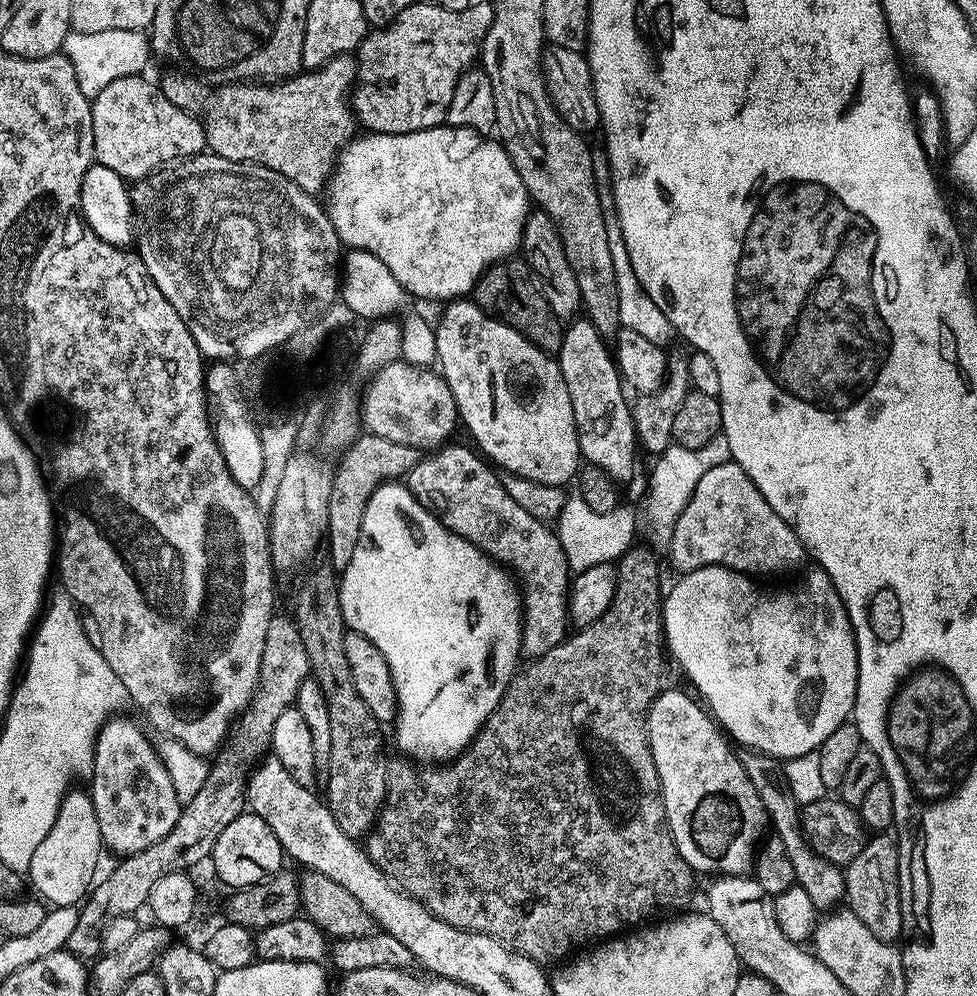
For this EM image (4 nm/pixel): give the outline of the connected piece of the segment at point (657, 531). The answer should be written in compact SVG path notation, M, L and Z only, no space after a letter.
M723 434L715 436L711 444L698 446L696 452L683 451L673 442L665 452L655 457L656 465L652 468L652 478L648 482L648 501L644 504L644 512L648 515L649 526L652 527L651 543L657 549L667 549L671 545L674 526L682 510L686 510L686 504L694 494L694 486L698 486L702 474L714 470L714 466L722 466L728 459L728 443Z

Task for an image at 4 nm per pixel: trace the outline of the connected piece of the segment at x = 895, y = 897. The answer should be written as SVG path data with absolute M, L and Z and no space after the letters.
M876 834L865 843L862 854L843 869L846 904L852 907L855 919L874 938L896 942L901 939L902 902L900 901L900 849L888 834Z

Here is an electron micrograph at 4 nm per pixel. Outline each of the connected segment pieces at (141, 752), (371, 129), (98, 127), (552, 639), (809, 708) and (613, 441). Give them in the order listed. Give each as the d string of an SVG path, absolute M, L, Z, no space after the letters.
M116 716L104 724L103 729L96 739L96 753L92 763L90 777L90 795L94 813L97 814L98 825L101 831L101 842L108 852L117 852L117 857L133 856L146 846L154 846L170 830L174 830L174 822L180 817L180 799L174 794L174 784L170 782L170 774L166 774L166 766L160 760L160 753L144 737L143 732L124 716Z
M415 2L402 10L391 23L369 31L354 52L356 82L350 93L350 107L359 127L372 134L402 134L441 127L447 121L448 107L454 98L460 75L473 67L475 56L477 59L481 55L484 36L490 22L494 22L496 11L493 5L478 2L472 2L468 8L457 12L444 9L435 2Z
M143 75L127 76L126 78L118 78L114 82L110 82L110 86L106 86L106 90L102 90L102 94L91 97L92 101L92 134L94 136L94 153L95 163L106 166L110 170L114 170L114 174L118 174L125 182L135 182L143 180L145 176L151 176L153 172L163 169L165 166L171 165L173 161L179 162L189 156L198 156L205 151L204 143L204 125L193 113L186 110L178 110L178 106L174 106L174 102L170 102L170 98L166 98L166 94L162 94L159 83L144 80Z
M449 442L425 455L408 472L406 483L417 502L427 512L432 512L454 534L479 548L489 560L503 566L522 586L522 652L528 658L545 656L565 640L570 632L568 593L570 569L560 545L560 537L545 521L530 518L510 494L500 485L497 469L482 459L471 447L463 448L457 442Z
M722 566L699 568L693 572L683 573L679 579L680 581L669 592L666 592L662 600L662 640L667 651L669 648L673 658L680 663L681 670L688 675L689 682L700 691L699 699L710 709L719 727L737 745L740 743L741 749L761 752L774 757L777 762L793 760L817 751L822 746L822 742L826 742L826 738L830 738L830 734L834 734L834 730L838 730L838 726L842 726L851 717L858 686L856 635L852 632L852 623L848 617L848 611L844 608L842 598L832 579L824 573L823 567L812 566L812 569L801 578L800 584L794 585L793 588L776 588L773 592L759 588L756 585L759 583L753 577Z
M577 318L565 327L558 363L566 390L570 390L570 406L574 406L581 457L595 468L601 468L617 485L628 484L636 472L636 426L632 422L630 402L624 398L618 366L604 344L605 337L594 330L591 322Z

